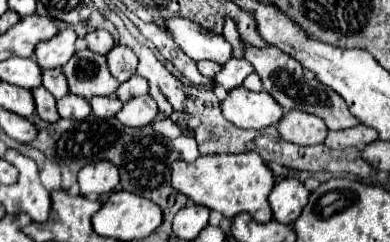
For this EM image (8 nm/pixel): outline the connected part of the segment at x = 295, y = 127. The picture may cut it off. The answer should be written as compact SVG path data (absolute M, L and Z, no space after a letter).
M290 110L282 116L282 120L276 124L278 134L282 140L300 144L300 146L316 146L324 142L324 134L328 132L324 120L300 112L300 110Z

